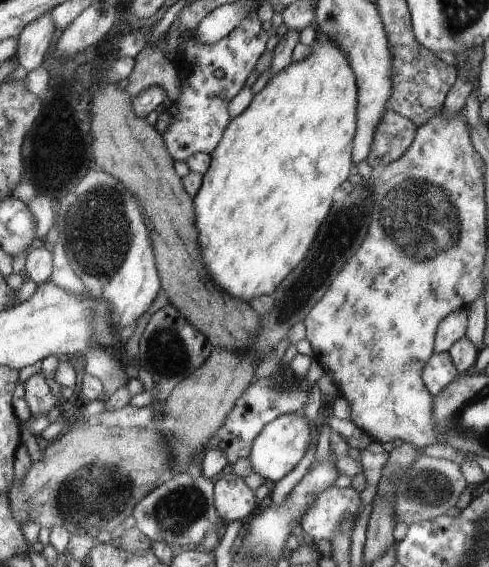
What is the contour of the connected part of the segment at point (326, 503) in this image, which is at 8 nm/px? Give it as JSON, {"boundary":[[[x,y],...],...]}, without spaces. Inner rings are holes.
{"boundary":[[[331,486],[321,491],[321,495],[317,495],[317,499],[307,507],[299,527],[313,541],[322,539],[331,543],[329,541],[331,533],[345,515],[353,517],[354,527],[359,507],[361,507],[361,495],[353,487],[337,489]]]}

